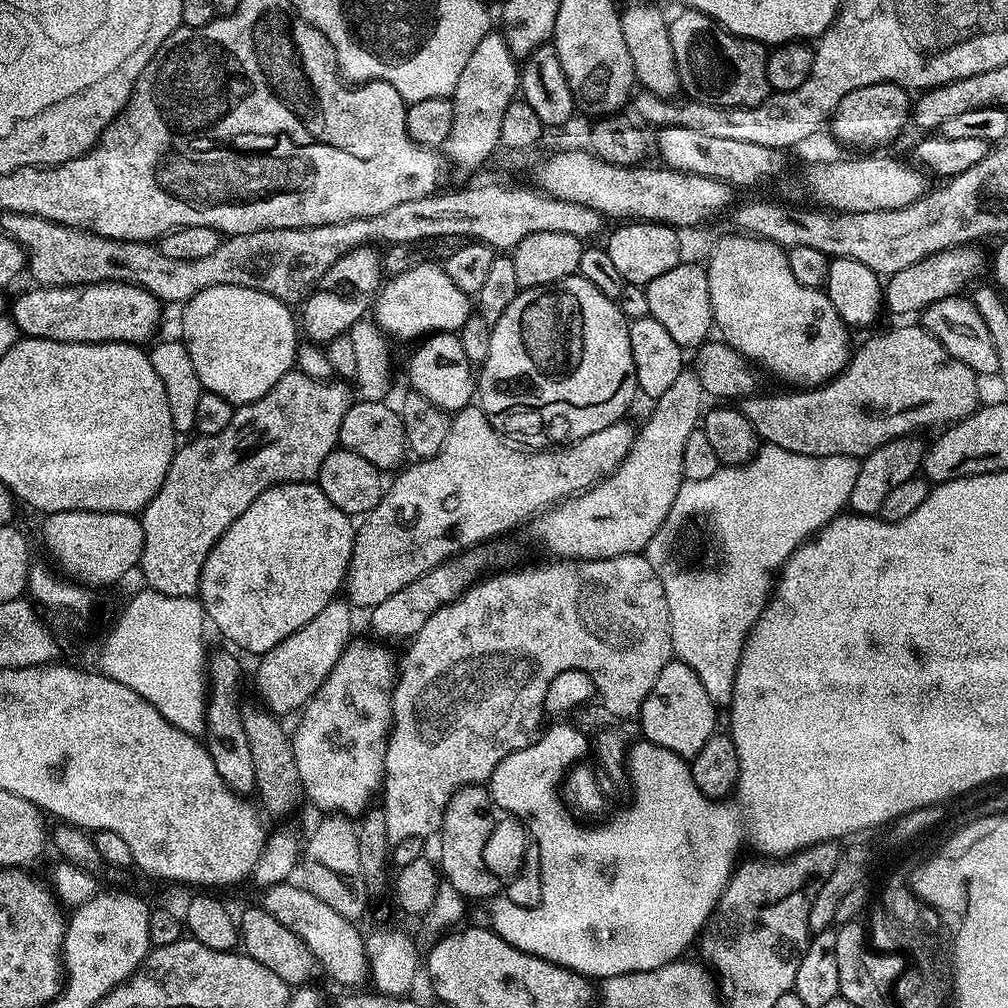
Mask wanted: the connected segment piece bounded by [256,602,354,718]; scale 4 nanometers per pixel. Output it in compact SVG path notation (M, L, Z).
M347 603L328 604L322 614L310 618L310 622L302 626L302 630L294 630L290 638L282 638L278 646L259 657L256 688L264 699L262 704L267 711L284 718L287 712L296 714L303 709L309 698L320 689L346 645L353 639L352 615L353 609Z

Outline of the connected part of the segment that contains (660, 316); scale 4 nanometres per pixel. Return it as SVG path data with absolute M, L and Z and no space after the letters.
M681 262L674 270L666 270L666 274L654 278L654 282L646 286L646 298L650 301L650 316L670 333L670 338L674 338L680 348L696 350L709 339L708 331L713 331L714 321L708 270L703 263Z

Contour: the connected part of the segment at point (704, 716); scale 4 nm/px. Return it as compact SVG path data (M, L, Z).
M673 658L669 664L662 666L662 674L658 674L658 682L646 694L646 702L642 702L638 713L643 739L654 742L674 754L691 758L706 746L706 742L717 731L717 705L712 703L710 694L706 694L706 686L702 686L698 674L690 670L681 660Z

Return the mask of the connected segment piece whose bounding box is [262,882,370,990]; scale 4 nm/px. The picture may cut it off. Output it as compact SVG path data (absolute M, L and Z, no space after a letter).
M285 882L273 884L271 888L263 893L264 900L262 906L286 930L294 930L302 942L312 951L312 956L316 959L317 965L332 980L337 980L340 984L345 984L345 989L356 990L361 987L363 980L367 981L370 976L368 966L368 946L366 936L359 932L357 925L353 921L342 918L338 910L333 910L331 906L326 906L322 898L314 898L310 890L301 886L299 883Z

